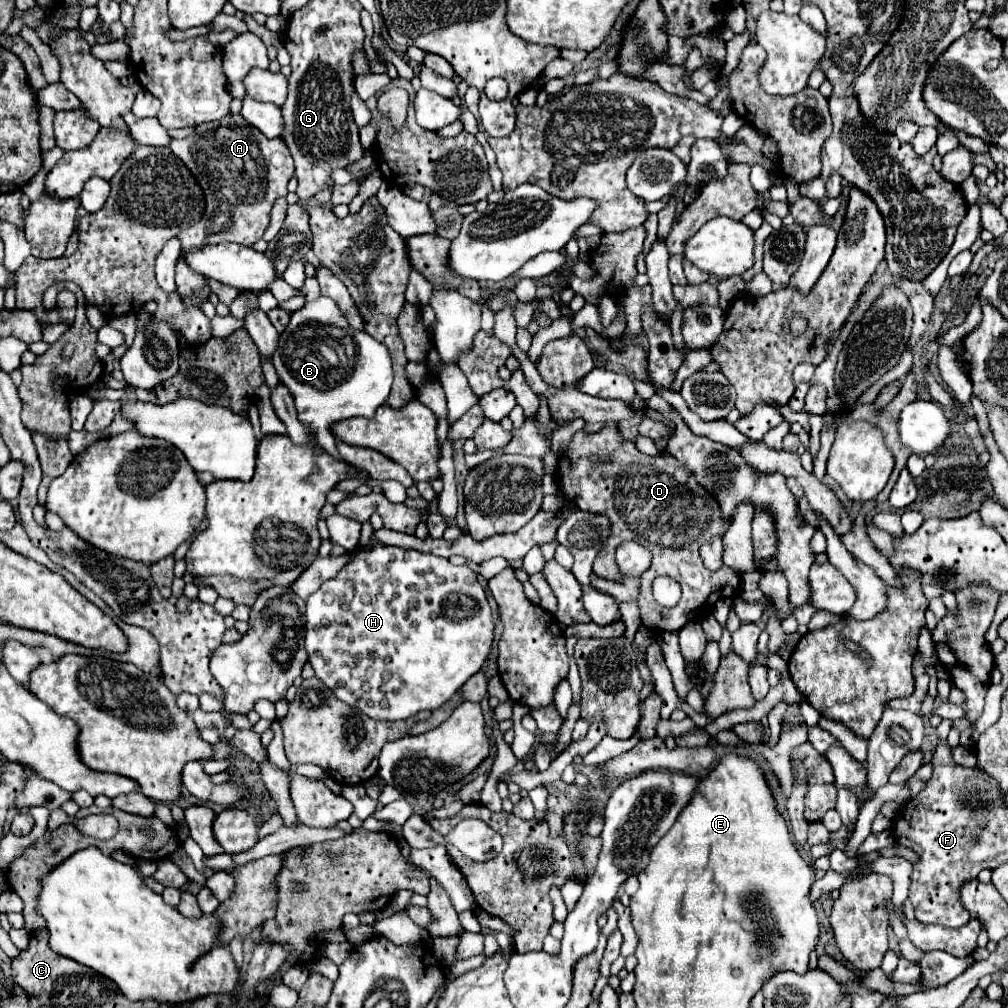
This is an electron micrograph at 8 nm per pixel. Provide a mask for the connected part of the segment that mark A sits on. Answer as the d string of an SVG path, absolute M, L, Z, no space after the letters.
M228 115L220 121L196 125L194 133L184 139L172 139L170 149L196 177L206 203L202 219L178 235L182 249L204 245L204 241L254 245L262 239L270 223L270 209L278 197L288 193L286 185L294 175L292 155L282 149L280 139L268 139L244 117Z

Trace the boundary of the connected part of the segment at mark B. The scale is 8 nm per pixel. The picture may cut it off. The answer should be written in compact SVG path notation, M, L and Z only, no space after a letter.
M318 297L292 313L272 361L280 381L294 397L300 423L310 429L314 441L332 457L338 457L338 453L332 443L330 425L352 417L370 419L386 403L394 377L386 345L364 331L352 329L330 297Z

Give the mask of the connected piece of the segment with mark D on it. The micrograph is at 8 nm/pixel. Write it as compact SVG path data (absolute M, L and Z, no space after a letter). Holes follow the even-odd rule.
M614 423L594 435L578 431L560 459L558 483L578 509L604 513L610 519L610 535L594 559L596 575L620 579L620 573L616 573L614 549L624 541L636 541L652 553L652 567L642 577L642 593L638 597L642 623L648 629L676 633L688 621L700 619L704 609L712 609L716 599L736 597L740 591L740 573L736 569L720 567L718 571L710 571L704 567L700 559L700 545L716 535L722 537L730 523L720 515L722 511L718 501L698 485L694 477L688 475L686 467L672 455L642 455L634 443L622 441ZM612 441L620 441L616 451L612 451ZM596 457L604 457L604 461L600 461L602 465L596 465L596 473L592 473L590 467ZM660 575L670 575L682 585L682 599L672 609L666 609L652 599L652 581Z

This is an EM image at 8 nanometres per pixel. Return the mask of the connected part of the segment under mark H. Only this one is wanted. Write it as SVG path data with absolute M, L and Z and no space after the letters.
M376 545L368 551L354 553L352 561L344 569L340 569L340 573L334 579L326 581L318 589L318 593L312 593L312 597L308 597L308 601L306 601L306 637L304 637L304 641L306 641L306 651L308 651L308 663L314 667L316 677L320 677L320 681L324 681L324 685L328 685L328 689L334 691L336 697L340 697L340 701L348 701L348 705L358 707L360 711L364 711L368 717L372 717L376 721L408 719L422 709L434 711L440 705L444 705L472 675L476 675L482 669L482 665L488 659L488 653L492 649L492 639L494 639L492 609L488 603L486 591L482 589L482 585L478 581L478 575L468 565L456 567L444 557L420 553L414 549Z

